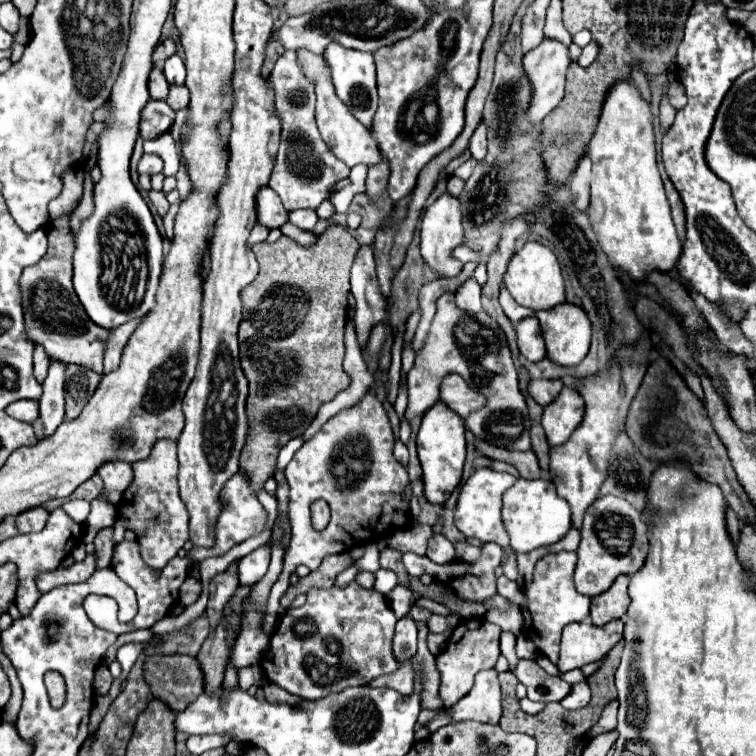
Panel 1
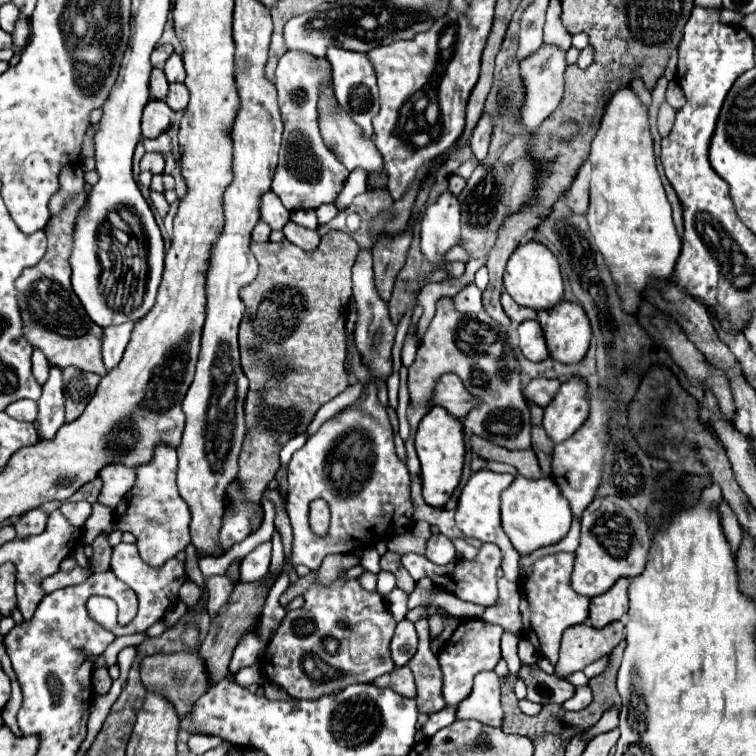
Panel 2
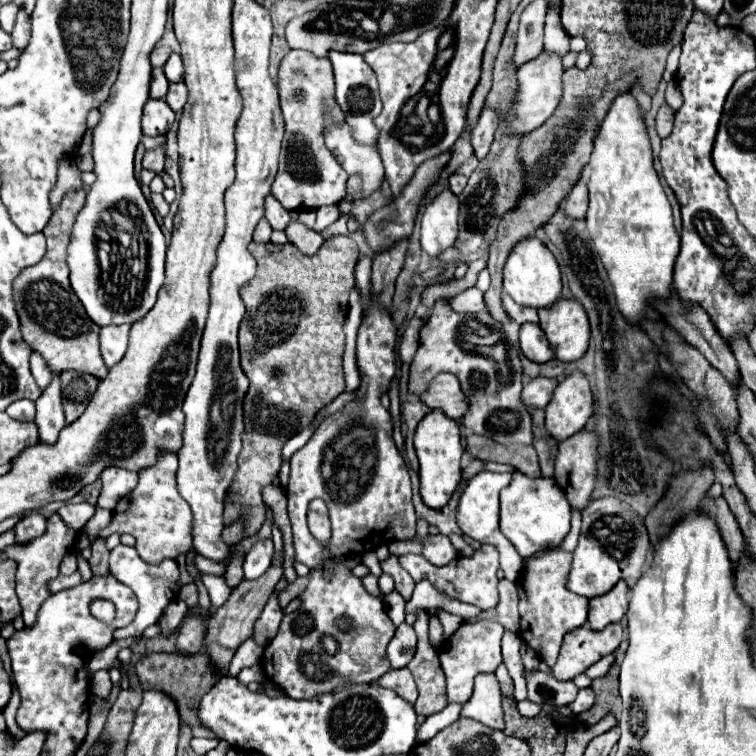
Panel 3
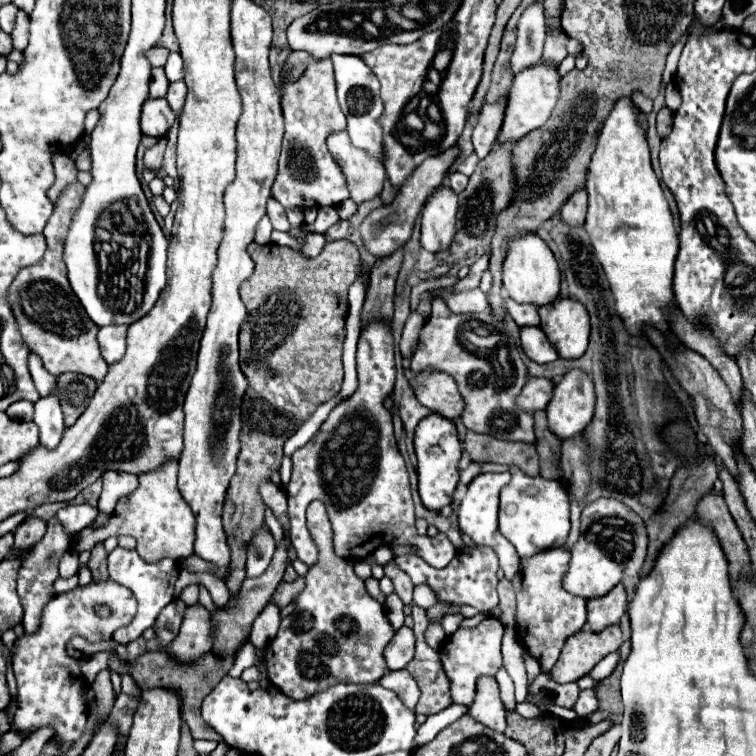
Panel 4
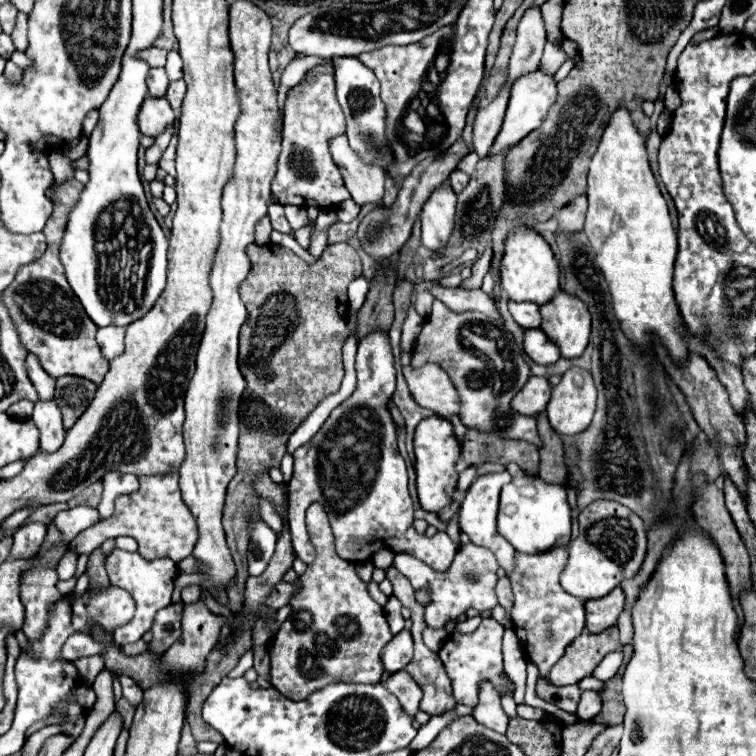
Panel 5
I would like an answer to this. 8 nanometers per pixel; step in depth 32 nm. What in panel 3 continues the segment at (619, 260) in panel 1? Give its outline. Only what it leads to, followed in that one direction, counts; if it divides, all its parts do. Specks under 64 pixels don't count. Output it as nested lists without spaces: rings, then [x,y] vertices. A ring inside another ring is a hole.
[[[632,92],[618,94],[614,98],[614,104],[610,104],[610,110],[598,130],[598,136],[594,140],[594,150],[590,156],[590,168],[592,176],[588,182],[590,190],[590,206],[586,214],[588,232],[594,240],[594,246],[608,270],[610,282],[614,286],[614,294],[618,300],[618,310],[634,324],[648,314],[650,318],[658,318],[654,308],[650,306],[650,296],[668,298],[670,286],[672,286],[672,272],[674,262],[678,258],[680,250],[680,236],[672,224],[672,208],[670,202],[662,190],[660,178],[654,168],[652,158],[652,146],[648,136],[648,126],[644,118],[644,110],[632,96]]]

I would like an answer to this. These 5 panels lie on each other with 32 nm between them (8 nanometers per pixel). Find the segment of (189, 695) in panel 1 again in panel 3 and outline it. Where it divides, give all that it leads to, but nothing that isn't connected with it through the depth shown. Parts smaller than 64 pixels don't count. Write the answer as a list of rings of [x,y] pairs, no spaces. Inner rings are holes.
[[[150,654],[144,656],[138,664],[136,664],[136,674],[140,678],[140,684],[144,690],[158,690],[164,692],[166,696],[170,696],[180,712],[182,722],[186,722],[192,728],[192,736],[214,736],[210,730],[200,728],[198,718],[196,718],[196,708],[200,698],[218,682],[216,672],[208,660],[208,656],[204,654],[194,654],[192,658],[188,658],[188,654]]]

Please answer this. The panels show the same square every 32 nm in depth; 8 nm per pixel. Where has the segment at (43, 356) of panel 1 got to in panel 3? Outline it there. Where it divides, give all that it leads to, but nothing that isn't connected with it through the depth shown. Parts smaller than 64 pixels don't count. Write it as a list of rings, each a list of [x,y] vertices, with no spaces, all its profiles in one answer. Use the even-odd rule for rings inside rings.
[[[34,352],[34,354],[30,356],[30,370],[32,370],[32,376],[34,376],[36,384],[38,384],[40,388],[46,388],[48,382],[50,382],[50,370],[48,370],[48,366],[44,364],[44,358],[42,358],[38,352]]]

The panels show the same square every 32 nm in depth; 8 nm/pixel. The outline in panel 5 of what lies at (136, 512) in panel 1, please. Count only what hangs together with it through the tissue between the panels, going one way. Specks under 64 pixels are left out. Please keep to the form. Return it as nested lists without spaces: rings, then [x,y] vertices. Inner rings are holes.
[[[170,468],[164,476],[140,476],[140,488],[132,494],[120,496],[116,500],[114,514],[108,520],[102,520],[100,524],[94,524],[92,528],[80,532],[80,536],[70,542],[70,548],[76,554],[90,554],[102,546],[104,540],[118,536],[132,536],[138,542],[138,554],[146,560],[170,558],[174,562],[180,562],[192,554],[198,540],[198,528],[180,496],[176,468]]]

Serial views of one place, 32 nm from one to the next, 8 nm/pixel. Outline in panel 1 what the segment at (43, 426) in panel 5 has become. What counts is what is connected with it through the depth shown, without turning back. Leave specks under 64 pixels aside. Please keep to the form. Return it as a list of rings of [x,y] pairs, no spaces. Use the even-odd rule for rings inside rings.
[[[60,360],[50,362],[50,372],[42,382],[44,394],[40,402],[40,418],[44,422],[46,436],[52,436],[54,430],[64,422],[64,380],[66,380],[66,364]]]

